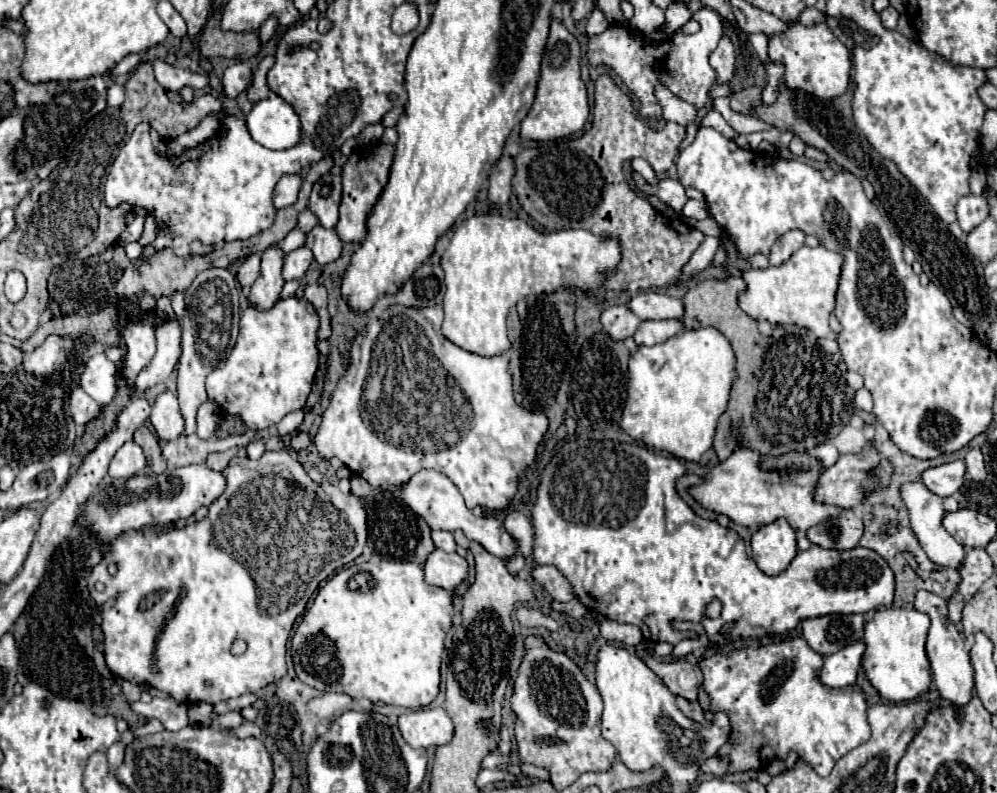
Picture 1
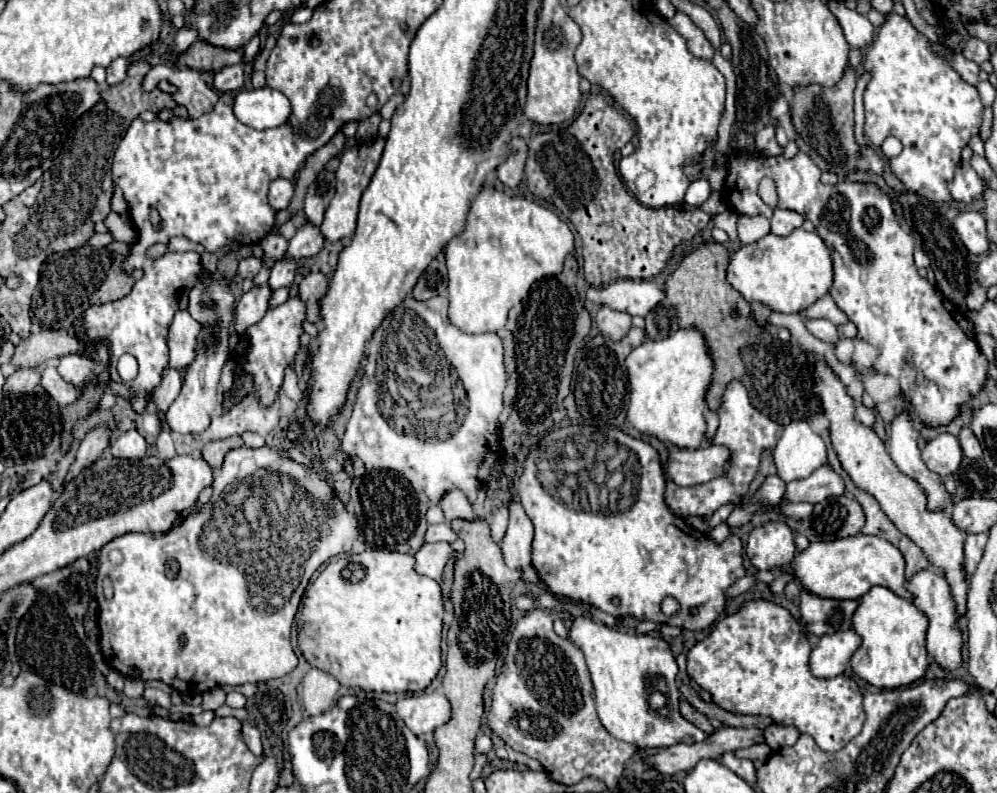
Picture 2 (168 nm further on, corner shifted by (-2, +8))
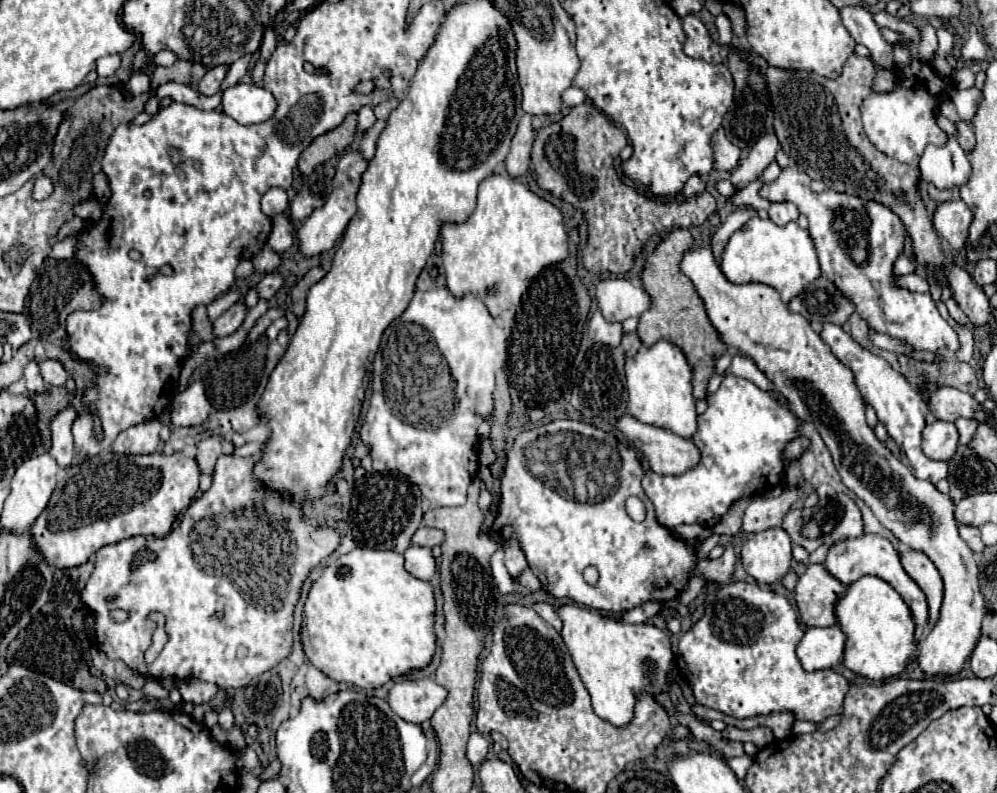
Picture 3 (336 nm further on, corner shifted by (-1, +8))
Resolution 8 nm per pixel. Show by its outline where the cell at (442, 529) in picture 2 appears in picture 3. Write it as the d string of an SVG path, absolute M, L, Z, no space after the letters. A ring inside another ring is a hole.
M421 526L421 528L415 532L413 544L417 544L417 546L427 546L427 548L433 548L433 546L437 546L437 544L443 544L443 540L445 540L445 532L437 530L437 528Z

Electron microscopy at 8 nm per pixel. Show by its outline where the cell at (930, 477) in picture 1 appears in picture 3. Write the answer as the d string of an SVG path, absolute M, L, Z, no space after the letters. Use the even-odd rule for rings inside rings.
M937 420L923 430L923 454L931 460L951 460L957 452L959 434L955 424Z

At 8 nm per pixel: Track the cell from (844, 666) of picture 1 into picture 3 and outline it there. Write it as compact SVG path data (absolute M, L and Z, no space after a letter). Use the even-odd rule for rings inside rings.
M839 626L831 628L807 628L797 646L797 656L807 672L835 668L843 660L847 636Z

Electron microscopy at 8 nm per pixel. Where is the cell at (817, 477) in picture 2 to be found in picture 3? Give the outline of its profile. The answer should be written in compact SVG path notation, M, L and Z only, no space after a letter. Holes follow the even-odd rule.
M791 486L791 488L785 488L783 494L777 498L771 498L771 500L755 498L745 510L741 532L755 534L767 528L777 528L783 516L789 512L789 508L797 502L801 494L803 494L803 488Z

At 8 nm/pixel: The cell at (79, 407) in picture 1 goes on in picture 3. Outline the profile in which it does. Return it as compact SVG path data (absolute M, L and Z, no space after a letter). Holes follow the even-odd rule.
M29 362L25 368L25 386L29 390L29 394L45 394L49 390L49 384L43 380L41 370L39 370L39 362Z

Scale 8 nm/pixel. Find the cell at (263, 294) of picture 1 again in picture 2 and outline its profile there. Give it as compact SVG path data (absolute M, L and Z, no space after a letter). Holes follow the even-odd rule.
M270 286L262 288L252 288L248 294L240 298L240 302L234 308L234 330L242 334L248 326L256 324L264 314L268 312L268 298L270 298Z

